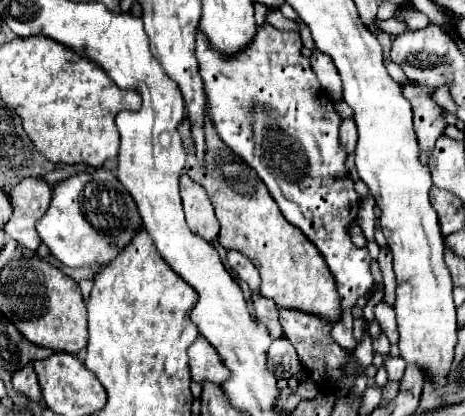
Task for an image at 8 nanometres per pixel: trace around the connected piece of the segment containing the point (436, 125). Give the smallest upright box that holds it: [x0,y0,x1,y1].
[404,86,446,164]

